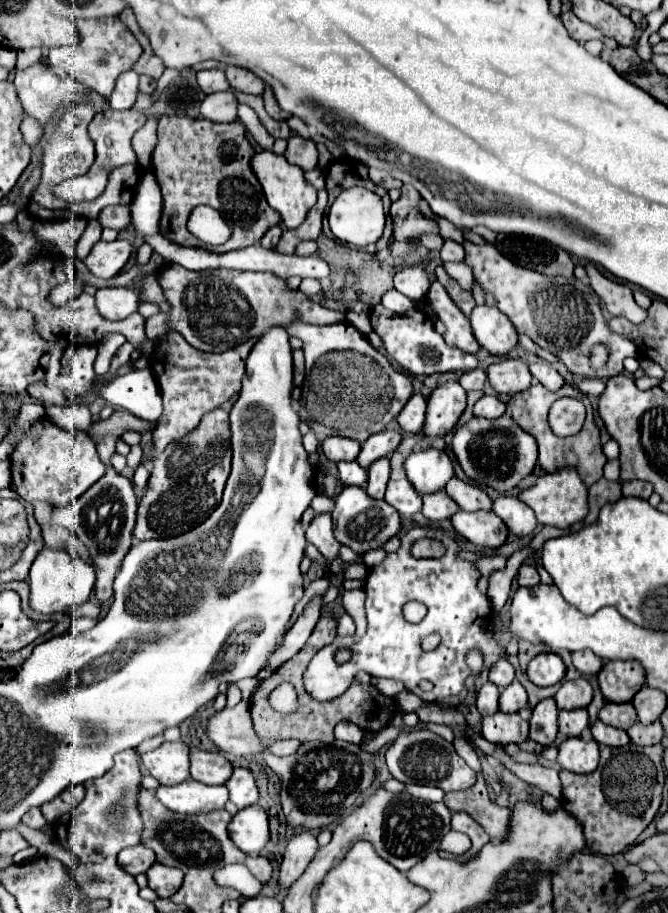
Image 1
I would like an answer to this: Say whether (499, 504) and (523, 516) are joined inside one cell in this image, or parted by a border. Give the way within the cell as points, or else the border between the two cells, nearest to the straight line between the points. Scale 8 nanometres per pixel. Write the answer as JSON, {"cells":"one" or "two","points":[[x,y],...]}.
{"cells":"one","points":[[519,514]]}

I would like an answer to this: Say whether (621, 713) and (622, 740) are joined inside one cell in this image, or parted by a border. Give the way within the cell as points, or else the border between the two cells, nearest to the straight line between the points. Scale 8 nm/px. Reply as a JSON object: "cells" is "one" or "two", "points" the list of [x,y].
{"cells":"two","points":[[598,719],[604,722],[604,724],[609,724],[614,728],[627,731]]}

